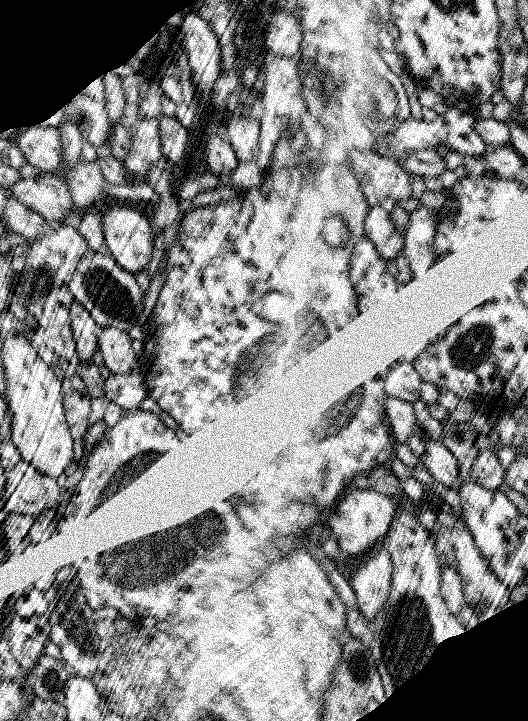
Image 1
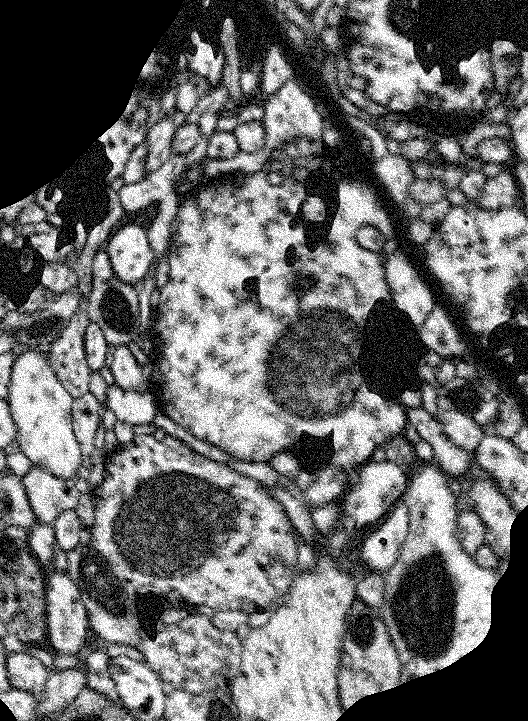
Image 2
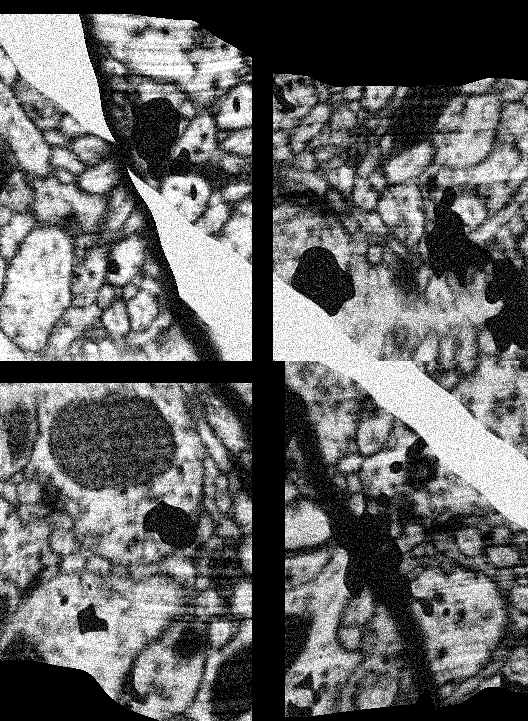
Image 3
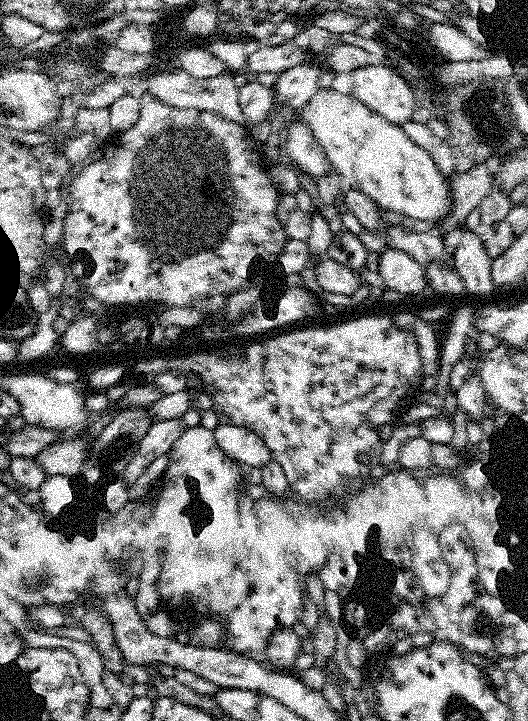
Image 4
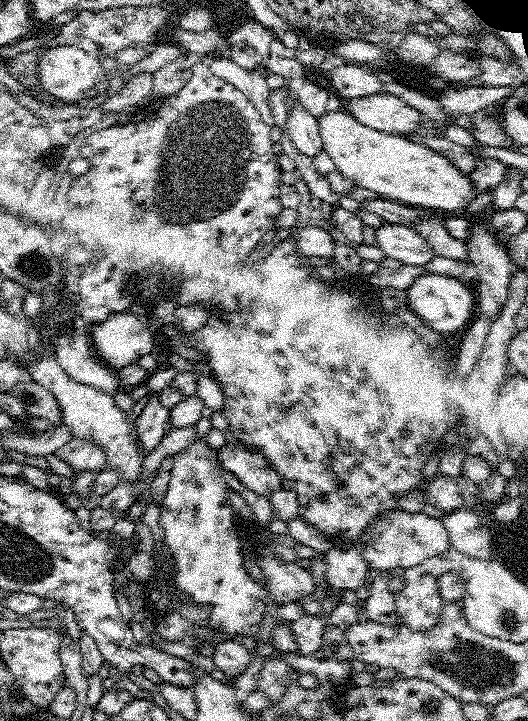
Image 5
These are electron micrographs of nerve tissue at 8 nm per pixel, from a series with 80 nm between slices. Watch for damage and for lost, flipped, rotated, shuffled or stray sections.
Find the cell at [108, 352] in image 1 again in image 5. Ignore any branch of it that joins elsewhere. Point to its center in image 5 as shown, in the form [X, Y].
[315, 241]

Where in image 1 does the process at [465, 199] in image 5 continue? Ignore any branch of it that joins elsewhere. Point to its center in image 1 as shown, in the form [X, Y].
[40, 427]

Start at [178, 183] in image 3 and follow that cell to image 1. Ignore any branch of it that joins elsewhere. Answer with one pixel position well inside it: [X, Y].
[130, 235]

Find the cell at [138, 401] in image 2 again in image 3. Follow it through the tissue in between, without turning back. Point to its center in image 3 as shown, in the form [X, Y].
[114, 318]

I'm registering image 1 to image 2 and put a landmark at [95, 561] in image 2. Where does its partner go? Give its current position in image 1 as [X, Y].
[71, 572]

